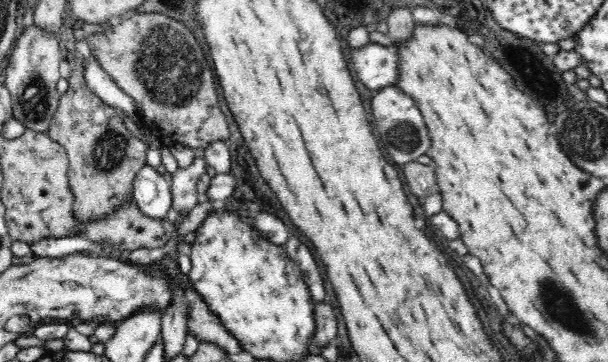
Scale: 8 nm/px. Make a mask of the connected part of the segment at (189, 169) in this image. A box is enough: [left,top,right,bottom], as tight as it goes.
[170,157,206,215]

